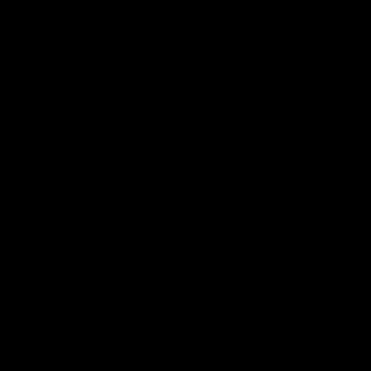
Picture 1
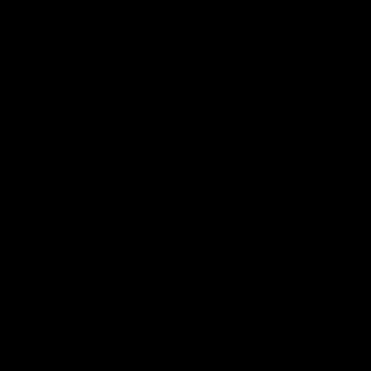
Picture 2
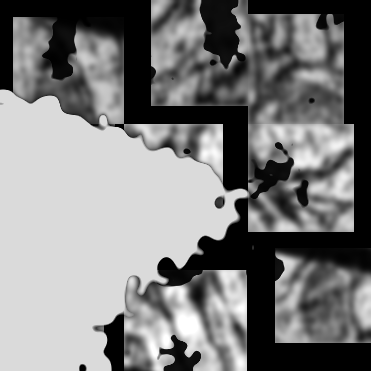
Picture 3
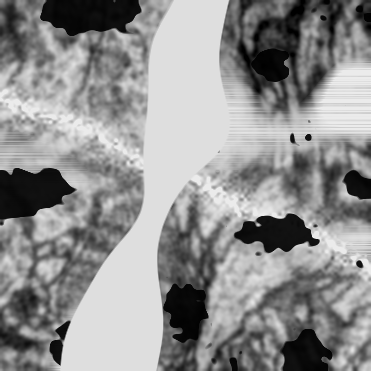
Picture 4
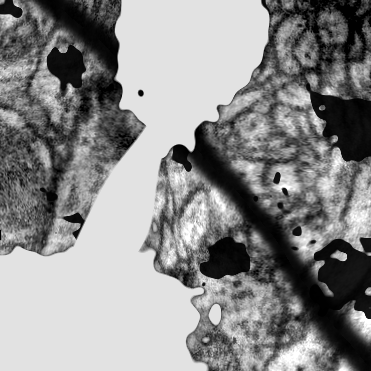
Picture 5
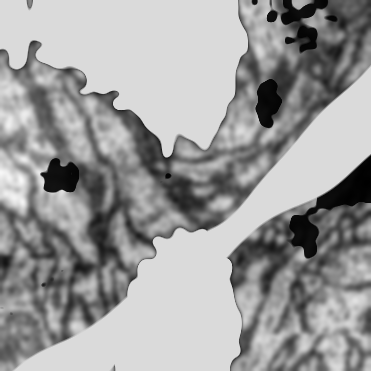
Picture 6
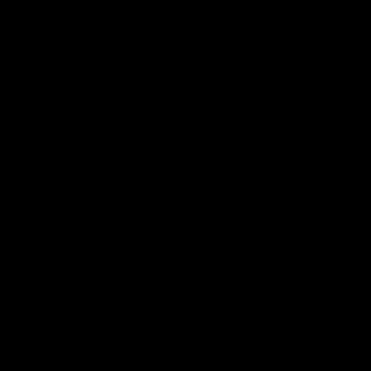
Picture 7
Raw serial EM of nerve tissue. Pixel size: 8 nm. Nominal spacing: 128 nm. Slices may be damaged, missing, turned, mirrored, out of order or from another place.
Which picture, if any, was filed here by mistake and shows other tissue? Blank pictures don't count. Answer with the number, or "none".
5

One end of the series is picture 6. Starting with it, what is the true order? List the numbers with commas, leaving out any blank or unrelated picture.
6, 3, 4

